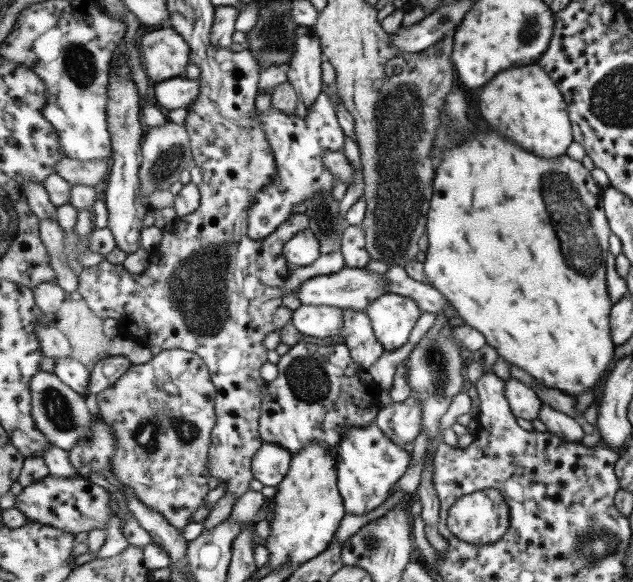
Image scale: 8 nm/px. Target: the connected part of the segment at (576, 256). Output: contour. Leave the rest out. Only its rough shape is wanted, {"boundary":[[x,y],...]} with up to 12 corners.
{"boundary":[[470,125],[424,273],[572,397],[617,351],[605,190]]}

